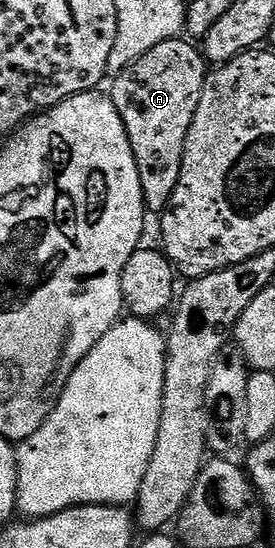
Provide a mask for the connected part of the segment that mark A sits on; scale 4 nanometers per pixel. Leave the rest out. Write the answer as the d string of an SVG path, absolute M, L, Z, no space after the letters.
M178 37L155 45L112 80L111 98L133 146L145 205L150 212L164 211L175 193L175 185L179 185L183 149L193 114L203 97L206 74L207 60L202 48L188 38Z

